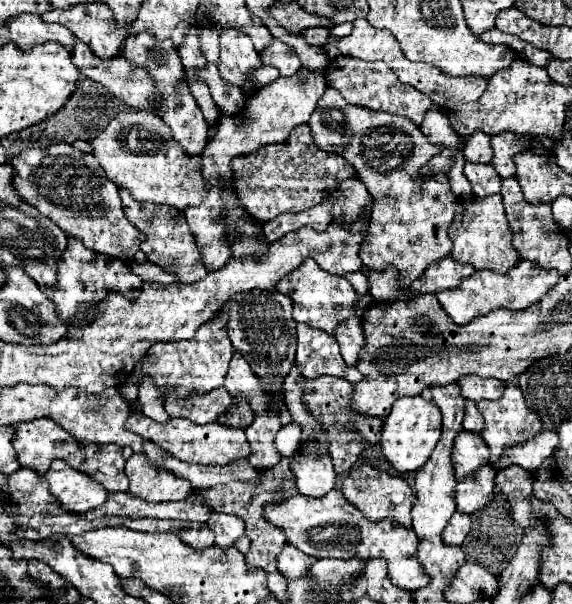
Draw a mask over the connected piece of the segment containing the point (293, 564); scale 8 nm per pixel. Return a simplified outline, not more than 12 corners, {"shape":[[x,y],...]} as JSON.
{"shape":[[285,544],[277,568],[285,578],[301,578],[315,560]]}

